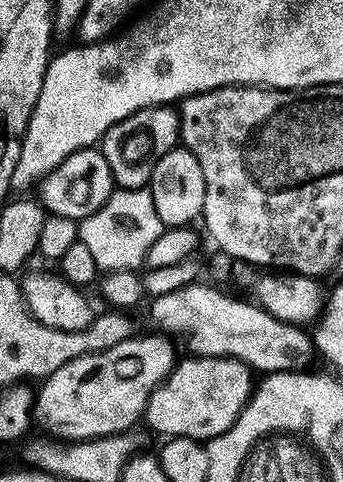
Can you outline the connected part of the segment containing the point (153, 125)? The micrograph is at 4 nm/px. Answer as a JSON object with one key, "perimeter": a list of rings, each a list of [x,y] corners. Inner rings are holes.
{"perimeter":[[[173,104],[141,109],[120,119],[120,123],[108,127],[108,131],[102,136],[100,148],[108,159],[108,167],[112,167],[115,186],[123,189],[147,188],[156,163],[179,144],[179,131],[178,110]]]}

